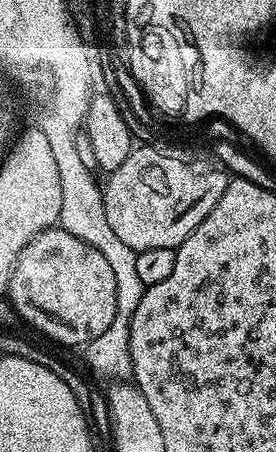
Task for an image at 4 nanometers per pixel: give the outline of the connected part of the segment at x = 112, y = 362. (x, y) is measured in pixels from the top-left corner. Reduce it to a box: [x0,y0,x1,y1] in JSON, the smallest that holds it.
[48,121,146,379]

